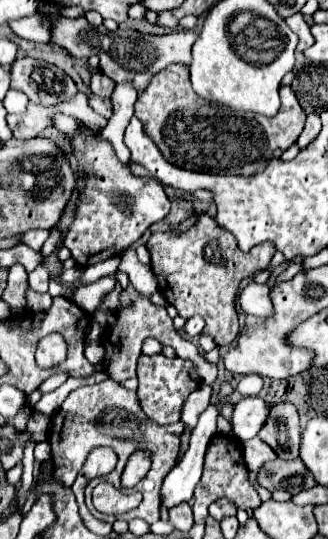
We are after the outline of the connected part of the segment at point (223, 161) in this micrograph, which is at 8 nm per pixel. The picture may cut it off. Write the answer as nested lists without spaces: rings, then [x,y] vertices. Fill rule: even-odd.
[[[168,65],[168,69],[156,73],[156,77],[152,77],[152,81],[148,83],[148,89],[144,89],[144,93],[138,95],[136,117],[144,123],[146,133],[154,139],[160,153],[170,163],[174,163],[182,169],[228,173],[228,175],[256,175],[268,165],[270,159],[280,157],[282,151],[286,151],[292,143],[296,143],[296,139],[300,137],[300,133],[304,129],[306,113],[302,111],[290,85],[280,87],[280,99],[282,99],[282,107],[276,117],[234,111],[234,109],[228,109],[226,105],[204,101],[200,95],[196,95],[190,85],[188,65]]]

